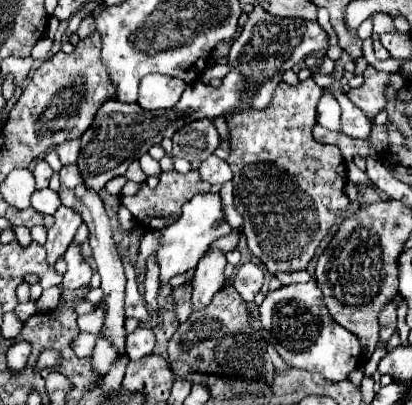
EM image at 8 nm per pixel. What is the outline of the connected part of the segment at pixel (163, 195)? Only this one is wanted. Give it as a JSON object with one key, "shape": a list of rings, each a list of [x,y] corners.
{"shape":[[[163,171],[161,181],[155,189],[149,189],[147,183],[143,183],[135,195],[123,197],[121,203],[133,213],[139,223],[159,217],[169,225],[179,219],[183,203],[187,203],[193,195],[207,193],[209,189],[211,185],[201,181],[197,171],[189,171],[185,175],[177,171]]]}

